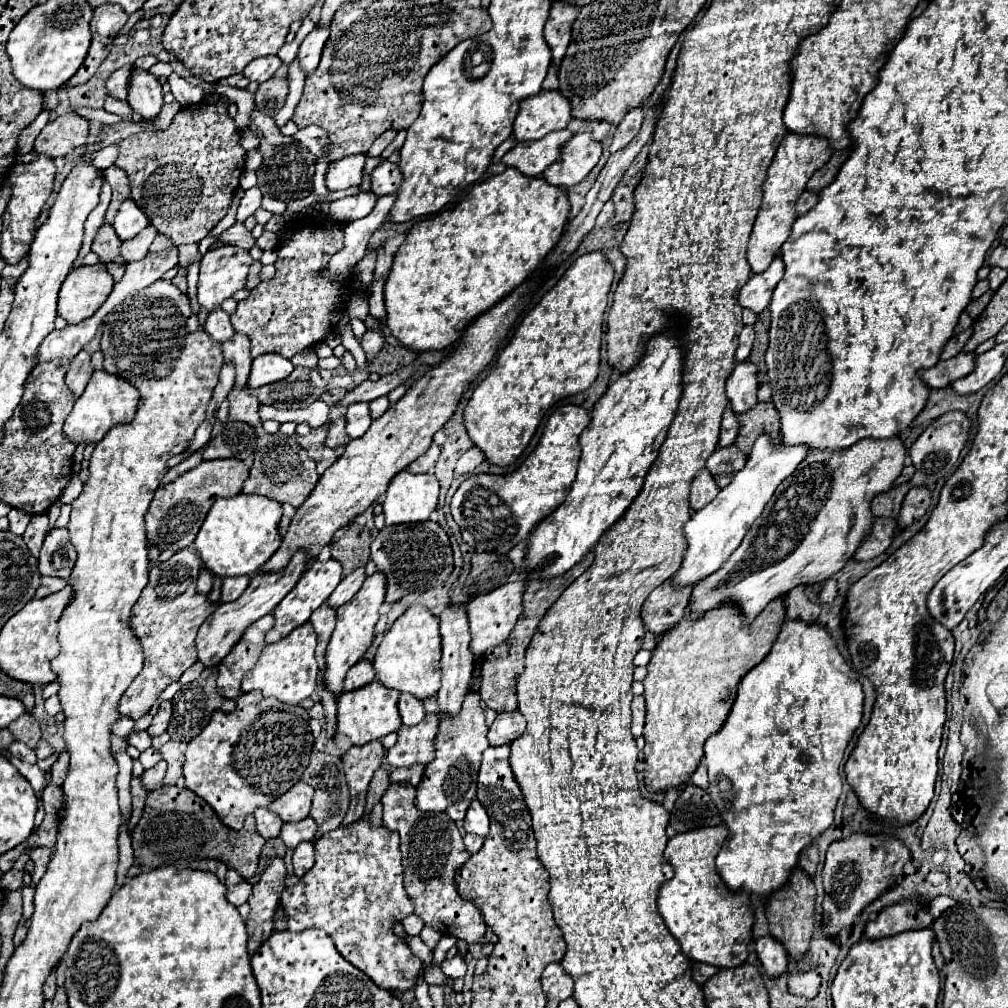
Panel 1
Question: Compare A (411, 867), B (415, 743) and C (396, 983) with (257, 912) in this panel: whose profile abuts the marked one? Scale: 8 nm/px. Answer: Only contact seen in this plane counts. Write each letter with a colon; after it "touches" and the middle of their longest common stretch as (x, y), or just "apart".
A: apart
B: apart
C: touches (280, 895)

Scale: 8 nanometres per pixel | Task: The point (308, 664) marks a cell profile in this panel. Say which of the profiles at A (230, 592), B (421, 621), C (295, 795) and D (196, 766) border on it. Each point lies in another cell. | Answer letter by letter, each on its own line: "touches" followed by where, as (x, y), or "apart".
A: apart
B: apart
C: apart
D: touches (270, 697)

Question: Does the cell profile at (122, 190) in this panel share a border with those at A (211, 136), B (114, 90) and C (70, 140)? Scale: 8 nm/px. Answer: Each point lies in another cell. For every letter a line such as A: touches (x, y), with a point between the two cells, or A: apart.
A: touches (127, 176)
B: apart
C: apart

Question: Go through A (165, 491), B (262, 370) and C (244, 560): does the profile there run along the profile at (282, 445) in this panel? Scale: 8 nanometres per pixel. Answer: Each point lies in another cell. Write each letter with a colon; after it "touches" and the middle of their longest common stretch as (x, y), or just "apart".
A: touches (245, 480)
B: apart
C: touches (262, 495)

